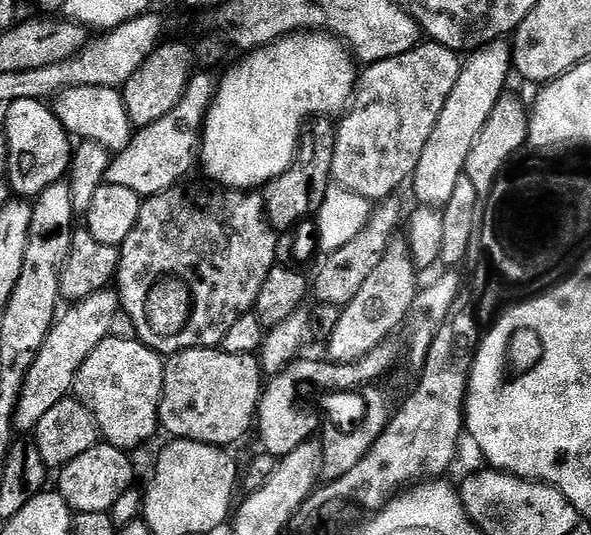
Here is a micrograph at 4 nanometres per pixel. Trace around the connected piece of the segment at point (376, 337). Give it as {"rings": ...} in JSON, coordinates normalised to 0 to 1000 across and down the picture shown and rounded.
{"rings":[[[668,445],[650,467],[643,497],[629,505],[629,514],[609,535],[609,544],[596,564],[577,578],[569,617],[555,639],[560,675],[606,675],[623,662],[633,647],[643,647],[658,628],[668,626],[689,604],[689,591],[697,579],[699,561],[711,544],[707,531],[711,503],[702,497],[694,473],[694,458],[685,447]]]}

